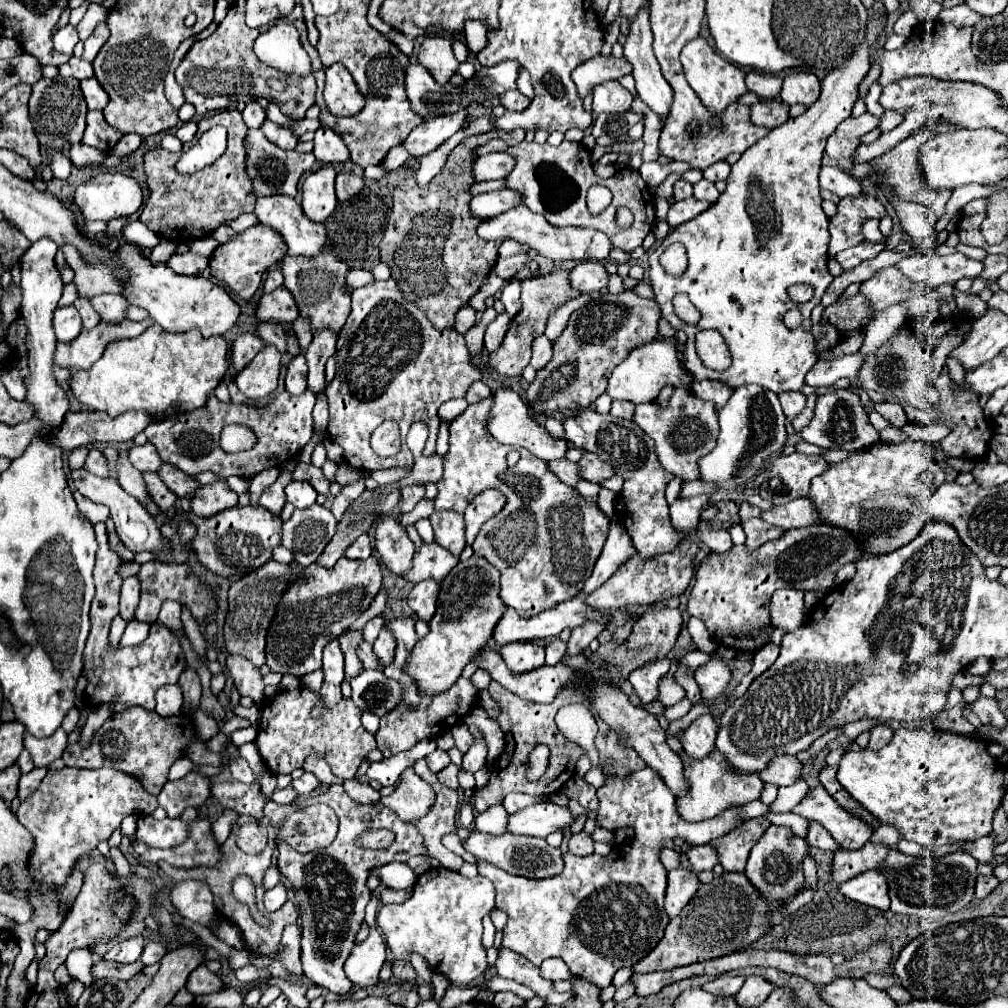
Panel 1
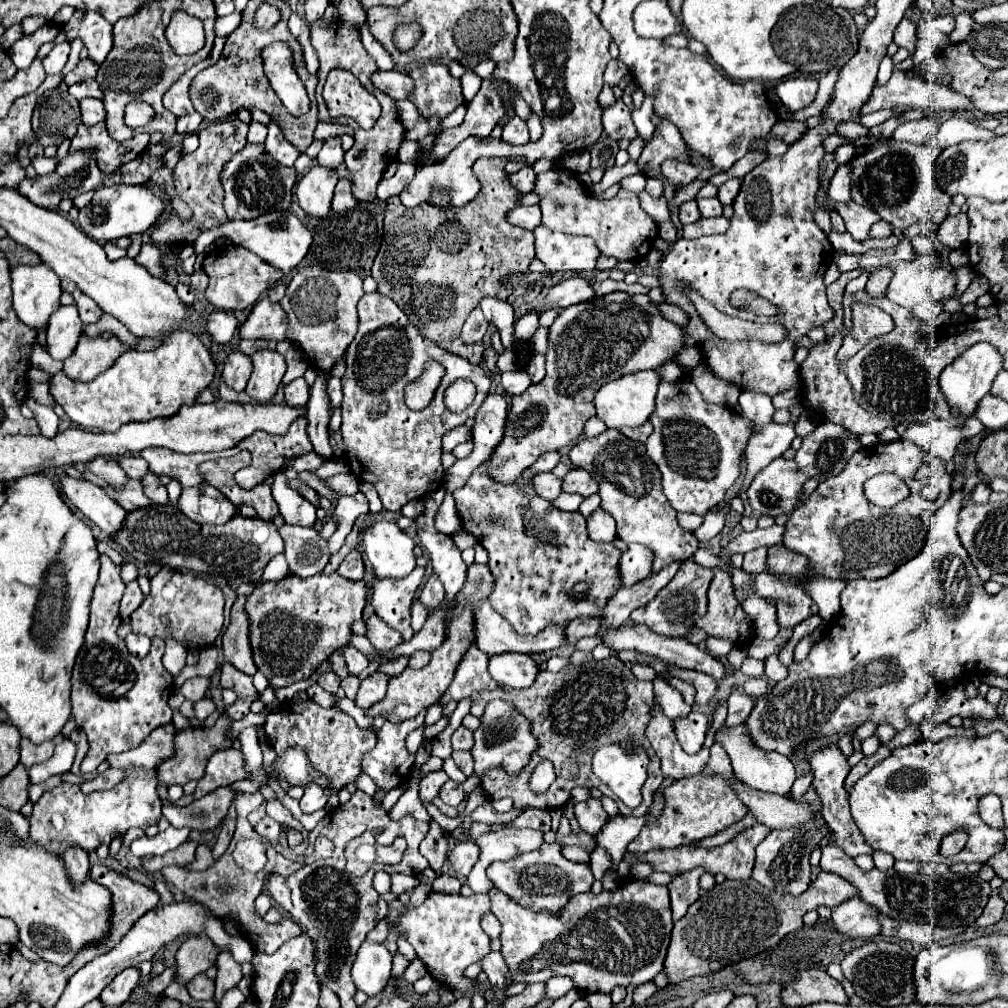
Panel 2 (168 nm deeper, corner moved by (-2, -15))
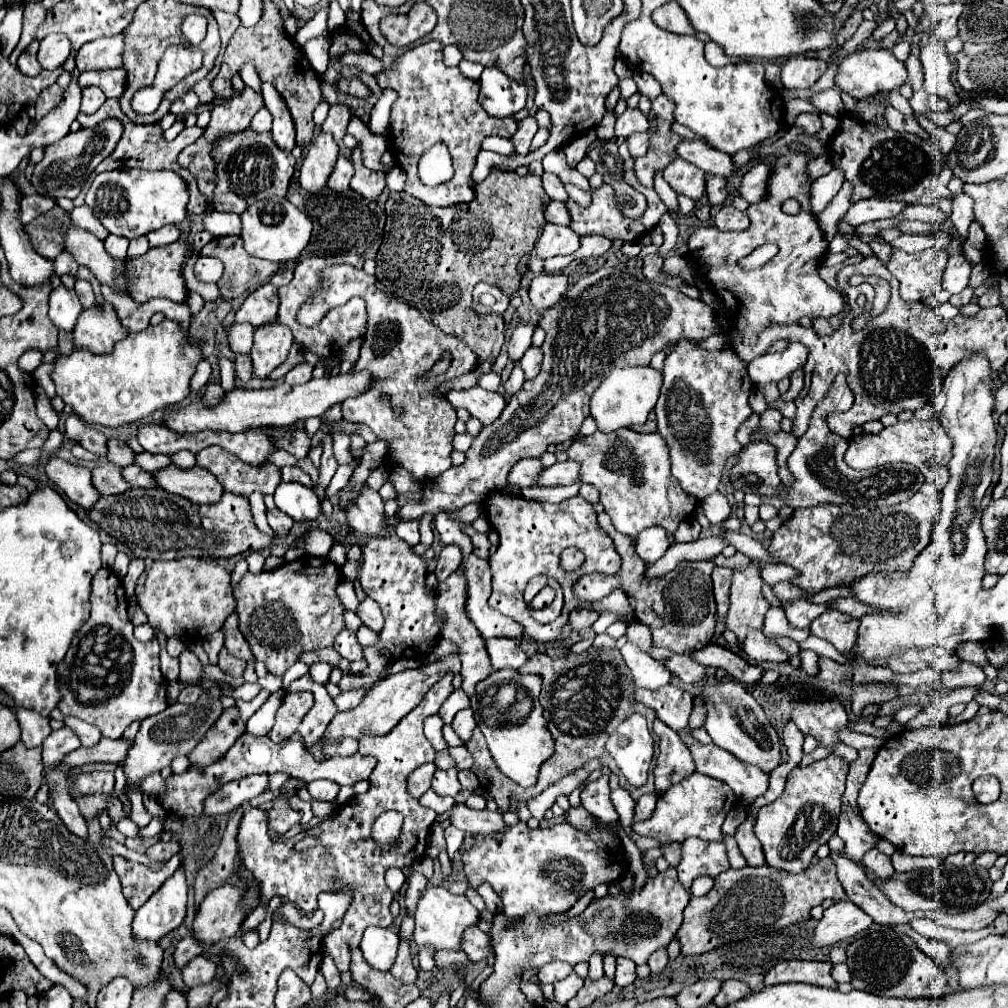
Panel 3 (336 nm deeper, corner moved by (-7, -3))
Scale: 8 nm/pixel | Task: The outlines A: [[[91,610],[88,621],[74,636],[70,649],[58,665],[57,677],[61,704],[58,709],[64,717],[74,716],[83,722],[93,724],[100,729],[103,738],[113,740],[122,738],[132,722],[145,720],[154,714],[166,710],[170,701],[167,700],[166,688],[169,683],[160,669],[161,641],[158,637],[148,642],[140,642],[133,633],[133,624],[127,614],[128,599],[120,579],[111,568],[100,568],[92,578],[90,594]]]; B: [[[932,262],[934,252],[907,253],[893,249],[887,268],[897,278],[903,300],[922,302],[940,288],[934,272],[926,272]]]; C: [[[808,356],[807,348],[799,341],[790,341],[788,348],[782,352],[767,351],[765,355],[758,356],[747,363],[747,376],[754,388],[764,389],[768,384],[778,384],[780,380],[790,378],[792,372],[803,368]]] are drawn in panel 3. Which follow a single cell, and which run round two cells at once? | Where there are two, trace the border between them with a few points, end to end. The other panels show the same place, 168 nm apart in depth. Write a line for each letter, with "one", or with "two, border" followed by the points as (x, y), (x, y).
A: one
B: one
C: one

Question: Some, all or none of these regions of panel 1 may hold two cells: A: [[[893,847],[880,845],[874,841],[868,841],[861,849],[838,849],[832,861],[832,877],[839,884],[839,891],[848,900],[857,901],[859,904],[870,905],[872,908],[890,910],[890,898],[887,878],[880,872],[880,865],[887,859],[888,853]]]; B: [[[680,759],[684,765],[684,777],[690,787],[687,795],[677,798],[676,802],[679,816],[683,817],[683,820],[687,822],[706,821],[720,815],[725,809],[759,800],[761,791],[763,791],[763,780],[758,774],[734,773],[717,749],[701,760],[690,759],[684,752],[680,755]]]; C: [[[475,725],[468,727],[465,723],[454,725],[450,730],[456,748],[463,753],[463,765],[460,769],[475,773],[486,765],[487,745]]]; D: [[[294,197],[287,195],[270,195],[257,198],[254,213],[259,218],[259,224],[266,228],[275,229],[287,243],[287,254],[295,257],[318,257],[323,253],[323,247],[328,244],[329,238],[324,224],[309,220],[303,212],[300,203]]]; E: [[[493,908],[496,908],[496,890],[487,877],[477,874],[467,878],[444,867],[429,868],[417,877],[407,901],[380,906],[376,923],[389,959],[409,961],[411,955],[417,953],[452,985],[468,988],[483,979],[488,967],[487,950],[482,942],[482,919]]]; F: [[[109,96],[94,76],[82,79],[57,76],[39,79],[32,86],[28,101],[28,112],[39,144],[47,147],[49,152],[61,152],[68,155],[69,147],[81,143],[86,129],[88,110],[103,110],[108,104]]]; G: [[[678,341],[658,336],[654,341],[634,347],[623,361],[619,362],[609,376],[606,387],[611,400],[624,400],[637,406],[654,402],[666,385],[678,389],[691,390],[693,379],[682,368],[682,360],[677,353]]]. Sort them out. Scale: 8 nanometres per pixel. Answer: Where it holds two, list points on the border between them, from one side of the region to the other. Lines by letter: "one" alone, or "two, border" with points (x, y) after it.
A: two, border (879, 868), (867, 869), (839, 884)
B: one
C: two, border (468, 727), (468, 731), (474, 740), (464, 754)
D: one
E: one
F: two, border (80, 82), (80, 89), (88, 109)
G: one

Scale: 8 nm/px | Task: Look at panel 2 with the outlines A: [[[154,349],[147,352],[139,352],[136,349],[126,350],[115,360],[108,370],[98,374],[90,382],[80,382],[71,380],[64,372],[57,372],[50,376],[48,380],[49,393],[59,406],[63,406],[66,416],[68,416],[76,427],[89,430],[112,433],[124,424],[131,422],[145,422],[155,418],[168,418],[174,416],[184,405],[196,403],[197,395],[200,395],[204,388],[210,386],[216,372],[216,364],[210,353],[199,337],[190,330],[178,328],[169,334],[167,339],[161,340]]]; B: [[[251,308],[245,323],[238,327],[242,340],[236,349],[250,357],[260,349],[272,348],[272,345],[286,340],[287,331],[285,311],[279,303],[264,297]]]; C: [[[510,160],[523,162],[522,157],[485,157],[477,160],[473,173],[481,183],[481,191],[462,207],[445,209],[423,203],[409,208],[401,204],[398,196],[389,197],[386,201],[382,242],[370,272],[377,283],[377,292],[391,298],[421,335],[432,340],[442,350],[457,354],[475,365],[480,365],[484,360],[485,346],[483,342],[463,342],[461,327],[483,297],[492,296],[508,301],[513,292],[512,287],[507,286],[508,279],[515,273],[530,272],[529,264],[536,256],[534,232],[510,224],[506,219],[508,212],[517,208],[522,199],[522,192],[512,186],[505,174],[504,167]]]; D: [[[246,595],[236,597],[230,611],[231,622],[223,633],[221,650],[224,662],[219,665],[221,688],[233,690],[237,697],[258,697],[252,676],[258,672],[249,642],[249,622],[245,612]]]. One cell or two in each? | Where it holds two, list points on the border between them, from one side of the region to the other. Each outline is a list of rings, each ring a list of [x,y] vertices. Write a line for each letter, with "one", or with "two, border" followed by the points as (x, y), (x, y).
A: one
B: two, border (242, 339), (260, 338), (266, 339), (272, 344)
C: one
D: two, border (224, 661), (232, 663), (251, 677)

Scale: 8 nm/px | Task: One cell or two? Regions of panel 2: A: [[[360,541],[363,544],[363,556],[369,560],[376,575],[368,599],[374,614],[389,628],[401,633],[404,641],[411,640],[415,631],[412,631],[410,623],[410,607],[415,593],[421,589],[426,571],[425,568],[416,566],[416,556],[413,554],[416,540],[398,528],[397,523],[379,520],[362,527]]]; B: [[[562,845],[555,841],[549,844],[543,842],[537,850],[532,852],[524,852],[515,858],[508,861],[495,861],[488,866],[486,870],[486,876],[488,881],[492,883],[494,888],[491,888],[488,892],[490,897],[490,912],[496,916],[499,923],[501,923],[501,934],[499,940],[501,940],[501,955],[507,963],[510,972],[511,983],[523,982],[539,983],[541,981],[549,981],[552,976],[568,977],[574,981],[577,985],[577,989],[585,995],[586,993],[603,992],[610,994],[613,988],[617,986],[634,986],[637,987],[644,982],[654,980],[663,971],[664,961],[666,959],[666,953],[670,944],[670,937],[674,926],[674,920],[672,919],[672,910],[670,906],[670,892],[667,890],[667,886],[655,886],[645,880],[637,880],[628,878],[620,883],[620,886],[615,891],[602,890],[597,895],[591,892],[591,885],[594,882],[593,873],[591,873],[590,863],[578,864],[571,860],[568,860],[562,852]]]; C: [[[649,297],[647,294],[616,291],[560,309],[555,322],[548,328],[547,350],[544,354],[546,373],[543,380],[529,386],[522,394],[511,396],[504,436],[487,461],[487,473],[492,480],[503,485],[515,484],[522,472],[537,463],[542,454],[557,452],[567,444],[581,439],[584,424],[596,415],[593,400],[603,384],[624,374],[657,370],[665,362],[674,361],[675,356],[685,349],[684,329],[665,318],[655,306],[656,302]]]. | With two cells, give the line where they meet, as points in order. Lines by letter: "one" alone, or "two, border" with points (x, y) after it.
A: two, border (416, 567), (400, 578), (376, 575)
B: two, border (494, 888), (523, 907), (554, 914), (558, 914), (577, 893), (590, 891)
C: one

